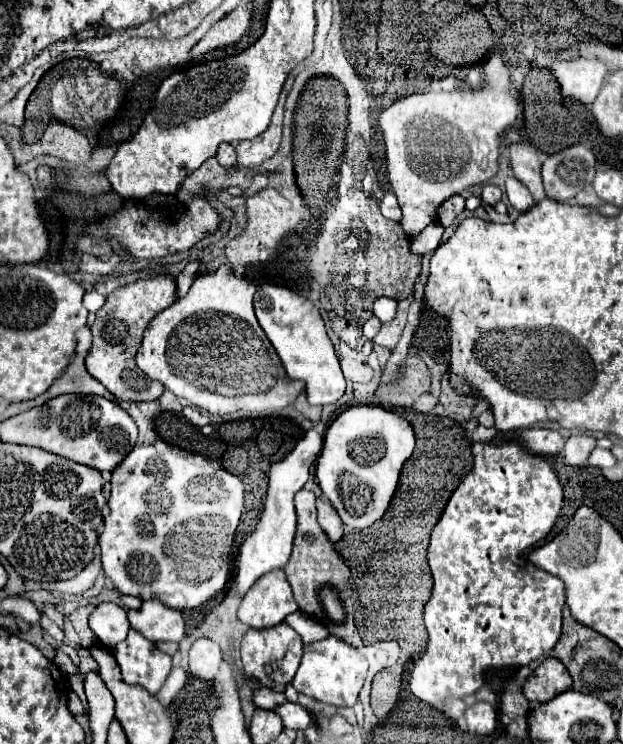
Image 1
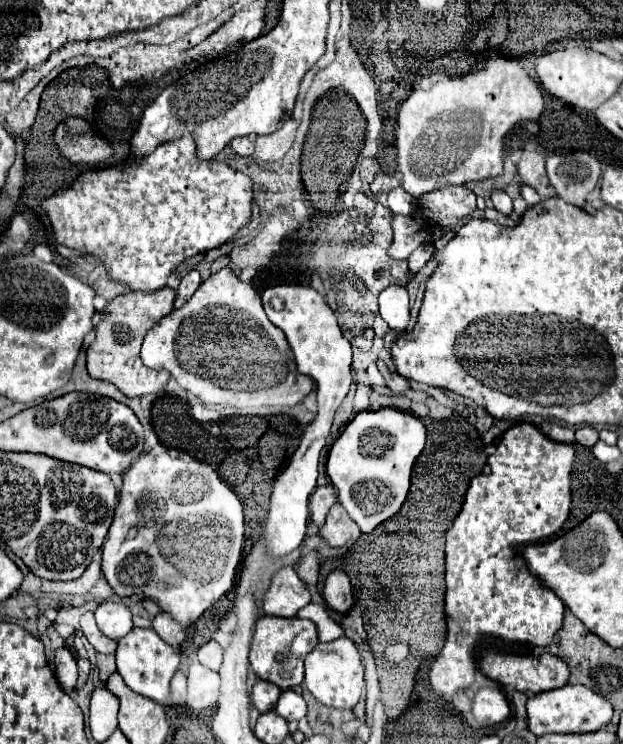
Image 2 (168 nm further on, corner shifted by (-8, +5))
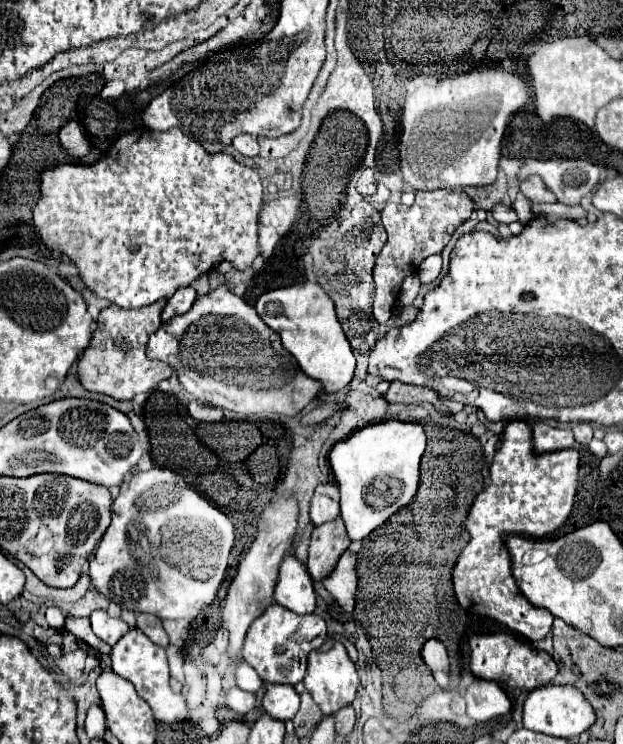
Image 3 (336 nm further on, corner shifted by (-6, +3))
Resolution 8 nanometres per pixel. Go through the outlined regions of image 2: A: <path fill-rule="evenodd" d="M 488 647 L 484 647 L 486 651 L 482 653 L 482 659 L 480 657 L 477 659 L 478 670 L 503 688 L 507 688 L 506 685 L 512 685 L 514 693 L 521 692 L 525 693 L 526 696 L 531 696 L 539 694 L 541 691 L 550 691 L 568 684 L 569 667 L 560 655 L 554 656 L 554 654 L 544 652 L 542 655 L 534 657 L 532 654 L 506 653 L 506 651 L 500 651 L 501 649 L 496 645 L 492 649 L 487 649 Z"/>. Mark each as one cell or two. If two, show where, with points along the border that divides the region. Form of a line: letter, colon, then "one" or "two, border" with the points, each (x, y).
A: one

